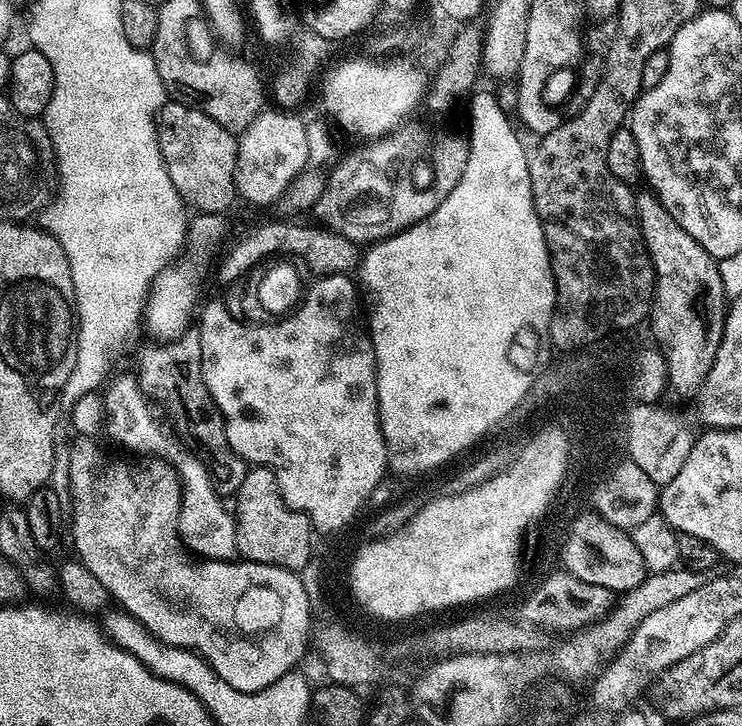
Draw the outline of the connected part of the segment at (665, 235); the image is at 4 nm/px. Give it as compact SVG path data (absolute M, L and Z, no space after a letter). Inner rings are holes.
M641 191L636 197L636 213L640 218L640 233L644 236L644 244L648 248L648 252L652 255L652 268L656 271L656 290L652 297L652 311L650 313L650 325L652 324L652 332L656 335L655 347L665 358L665 366L668 371L667 383L670 388L677 392L680 396L692 396L701 391L706 382L706 378L710 374L710 370L716 361L718 354L718 346L724 337L724 317L726 315L726 293L724 283L722 282L722 274L720 273L719 263L705 250L702 246L698 246L698 242L694 242L694 238L690 238L690 234L686 234L686 230L682 230L682 226L678 226L678 222L674 222L674 218L670 218L670 210L666 210L666 206L662 206L662 202L651 191Z

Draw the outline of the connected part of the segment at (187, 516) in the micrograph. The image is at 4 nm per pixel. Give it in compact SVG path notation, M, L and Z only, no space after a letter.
M188 460L184 464L184 473L180 476L182 499L180 501L180 515L178 517L178 531L185 548L197 557L206 560L237 559L236 550L236 522L233 513L225 501L217 494L212 485L212 479L204 468L201 460Z

